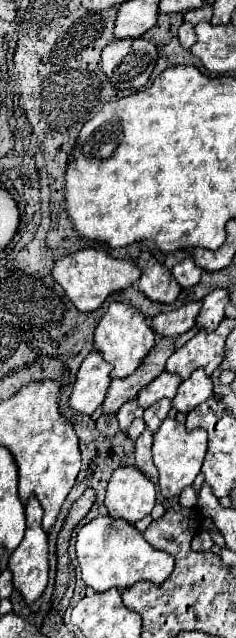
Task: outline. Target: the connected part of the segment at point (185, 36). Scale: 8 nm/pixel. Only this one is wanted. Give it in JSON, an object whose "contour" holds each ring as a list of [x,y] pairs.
{"contour":[[[183,22],[181,28],[179,28],[179,42],[185,50],[191,50],[193,44],[195,44],[195,32],[193,32],[193,24],[189,22]]]}

